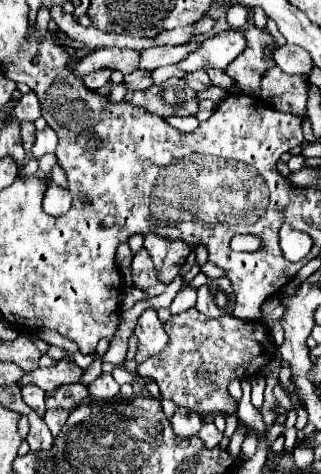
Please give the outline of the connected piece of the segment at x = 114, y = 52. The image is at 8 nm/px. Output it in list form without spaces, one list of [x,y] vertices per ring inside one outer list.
[[[98,48],[80,58],[78,66],[74,68],[74,74],[82,78],[86,72],[92,72],[94,68],[110,68],[120,70],[122,74],[130,74],[138,68],[140,52],[130,48]]]

